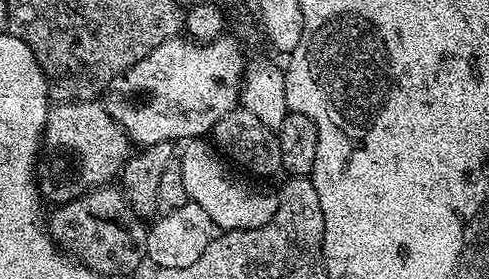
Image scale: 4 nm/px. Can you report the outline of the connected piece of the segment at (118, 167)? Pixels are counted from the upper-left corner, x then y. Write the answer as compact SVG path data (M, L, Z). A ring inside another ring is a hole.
M98 100L93 101L65 101L55 103L48 108L47 122L43 128L43 140L41 152L35 166L35 180L39 187L40 198L52 206L64 205L66 201L72 201L85 194L93 192L112 184L111 181L123 172L123 165L133 152L132 142L122 125L111 116L106 108L99 106Z

